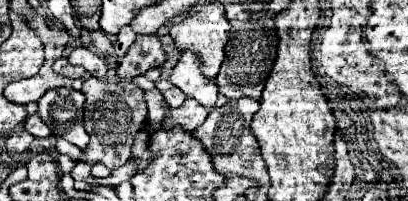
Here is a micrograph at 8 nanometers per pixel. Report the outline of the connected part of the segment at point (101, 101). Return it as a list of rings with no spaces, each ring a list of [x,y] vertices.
[[[95,76],[87,78],[83,82],[81,92],[85,94],[85,130],[89,134],[89,144],[81,152],[79,162],[87,164],[105,164],[109,170],[115,170],[123,166],[131,158],[131,146],[141,130],[145,116],[147,116],[147,104],[143,98],[143,90],[135,86],[133,82],[101,82]]]

